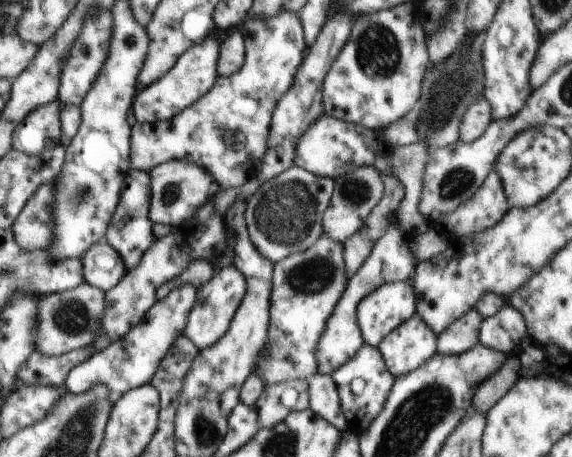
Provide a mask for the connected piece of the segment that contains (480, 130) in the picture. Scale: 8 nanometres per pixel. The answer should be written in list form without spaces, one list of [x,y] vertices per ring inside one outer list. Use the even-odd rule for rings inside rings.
[[[478,96],[459,124],[459,140],[464,143],[474,142],[486,132],[486,128],[492,124],[492,110],[485,96]]]

